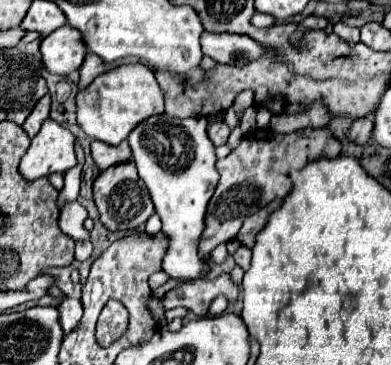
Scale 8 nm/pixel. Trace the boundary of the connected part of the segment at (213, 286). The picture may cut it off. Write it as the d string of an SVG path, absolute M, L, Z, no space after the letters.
M221 274L215 280L199 278L193 282L185 282L167 292L163 305L165 311L171 310L175 306L183 306L183 308L195 312L197 316L205 316L209 310L209 304L217 296L225 296L231 304L237 300L239 284L233 282L231 274Z

